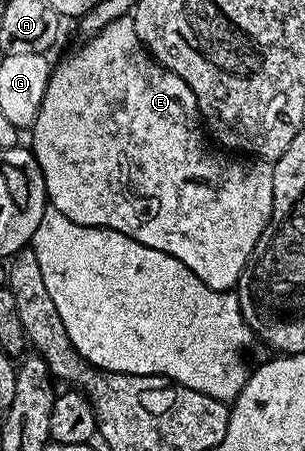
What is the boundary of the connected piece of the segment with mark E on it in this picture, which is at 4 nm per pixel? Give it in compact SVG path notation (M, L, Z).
M134 18L113 21L105 25L105 29L101 29L97 35L90 36L84 43L87 44L77 48L68 59L61 60L52 70L51 80L45 89L45 97L41 101L41 109L37 113L37 121L29 131L31 135L29 146L35 153L37 165L41 165L50 206L56 211L65 213L65 217L69 217L69 221L77 225L108 227L111 231L121 233L141 245L149 245L149 249L157 249L161 253L169 253L177 257L177 261L184 263L194 275L201 277L201 281L205 281L205 285L209 285L214 291L232 290L238 284L243 270L247 268L247 262L251 260L253 249L271 216L272 164L254 157L232 157L212 146L205 134L205 124L199 113L197 97L193 97L193 89L189 89L189 85L185 85L185 81L177 77L177 73L173 73L168 67L162 67L143 46L137 37Z

